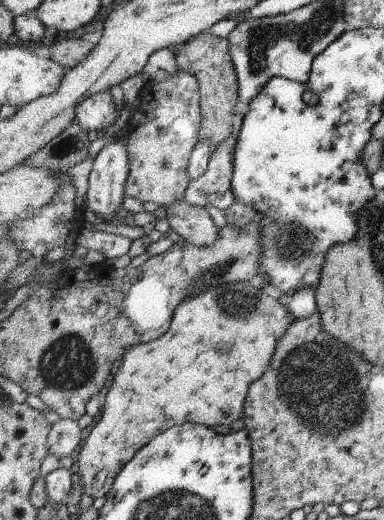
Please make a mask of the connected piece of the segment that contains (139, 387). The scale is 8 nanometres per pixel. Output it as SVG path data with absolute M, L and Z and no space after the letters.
M236 282L202 289L198 296L182 302L173 315L171 323L174 327L170 327L166 335L146 345L132 346L121 359L122 371L116 377L103 415L78 455L78 472L85 493L94 498L106 498L113 490L117 475L134 459L137 451L172 426L190 422L216 427L230 425L240 419L250 383L265 374L277 351L277 343L284 338L295 319L298 318L279 299L266 295L262 290L252 289L249 283Z

